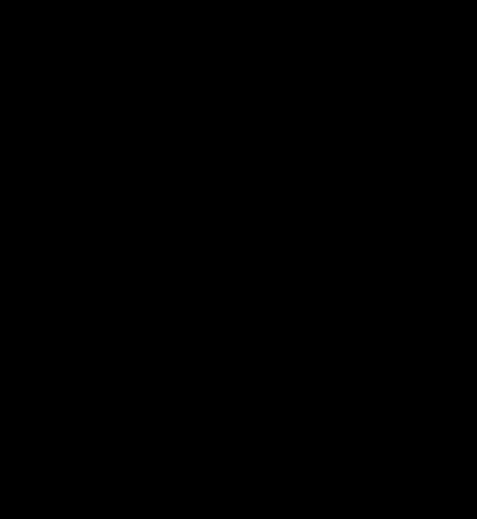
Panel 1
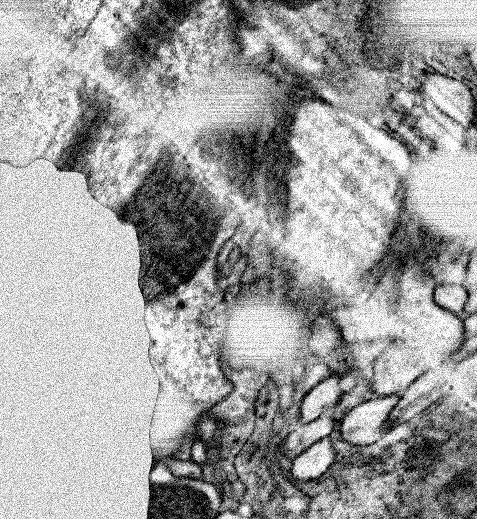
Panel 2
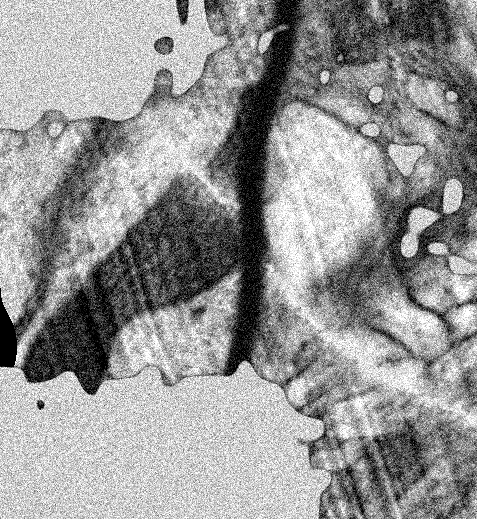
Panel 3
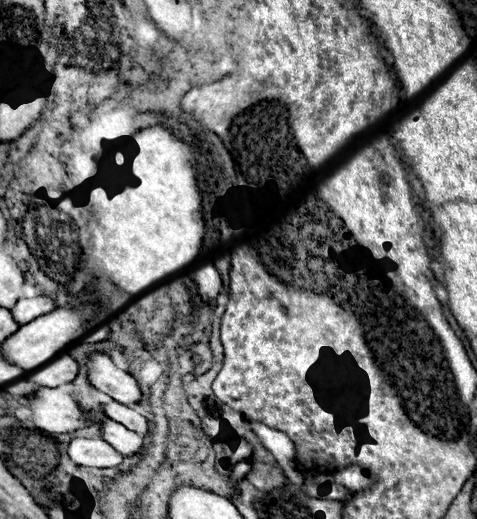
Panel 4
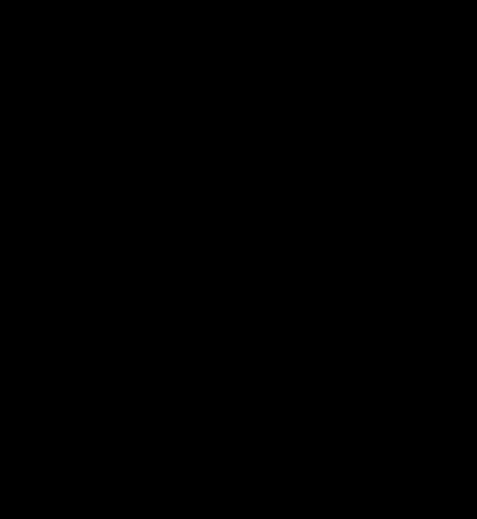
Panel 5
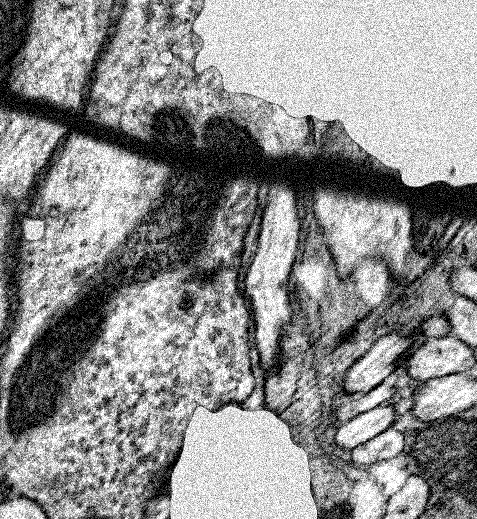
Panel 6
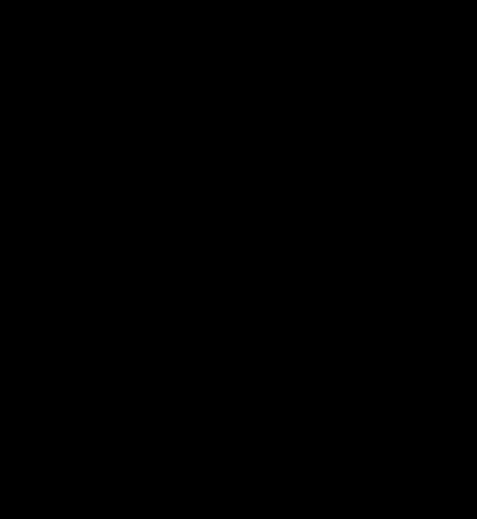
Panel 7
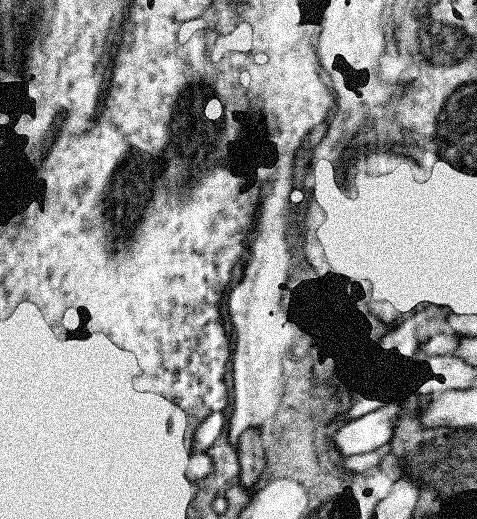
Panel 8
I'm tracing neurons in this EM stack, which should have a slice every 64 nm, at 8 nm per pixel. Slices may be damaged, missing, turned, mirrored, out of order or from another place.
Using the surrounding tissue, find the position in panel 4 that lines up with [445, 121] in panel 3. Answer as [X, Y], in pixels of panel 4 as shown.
[25, 129]

